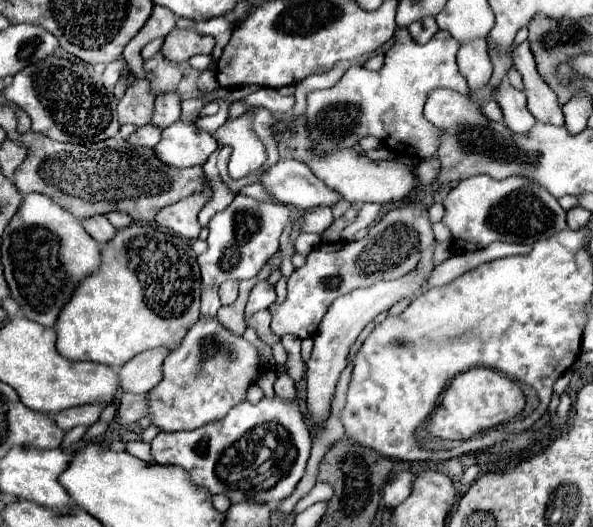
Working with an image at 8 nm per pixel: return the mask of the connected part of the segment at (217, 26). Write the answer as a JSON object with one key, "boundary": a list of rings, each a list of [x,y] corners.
{"boundary":[[[218,17],[203,22],[202,30],[219,40],[219,43],[215,43],[212,53],[212,56],[218,60],[222,55],[224,46],[226,46],[231,38],[233,25],[223,17]]]}

